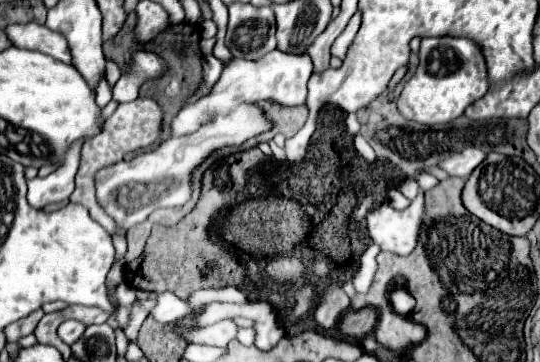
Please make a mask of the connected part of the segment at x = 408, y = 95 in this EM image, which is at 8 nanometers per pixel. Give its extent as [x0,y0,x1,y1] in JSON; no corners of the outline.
[397,37,489,125]

